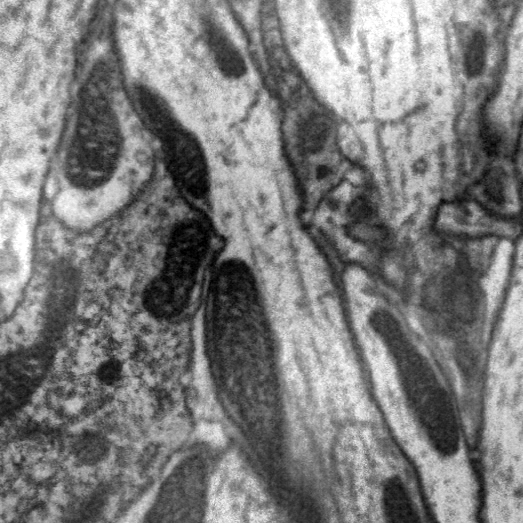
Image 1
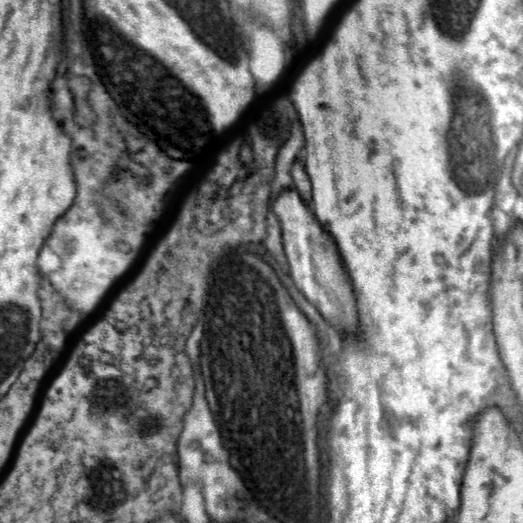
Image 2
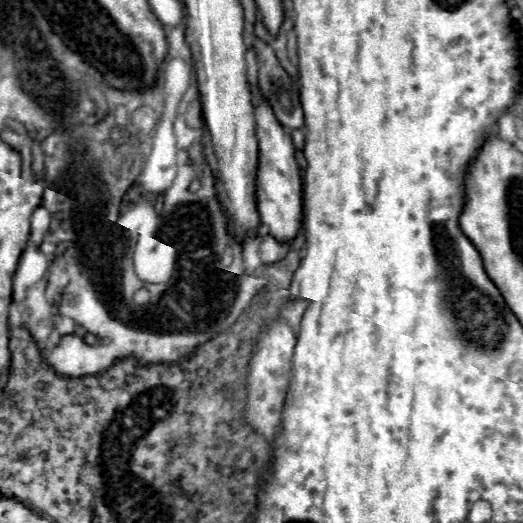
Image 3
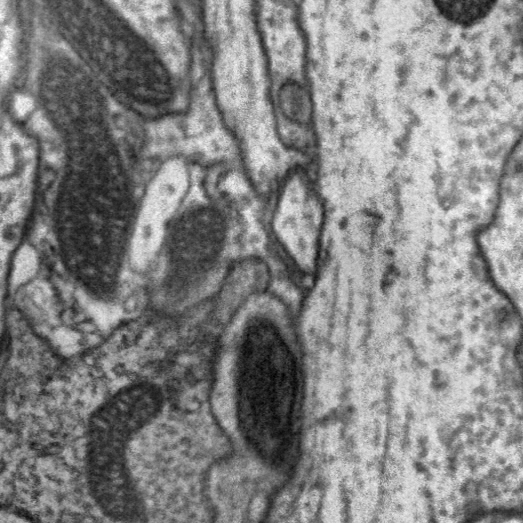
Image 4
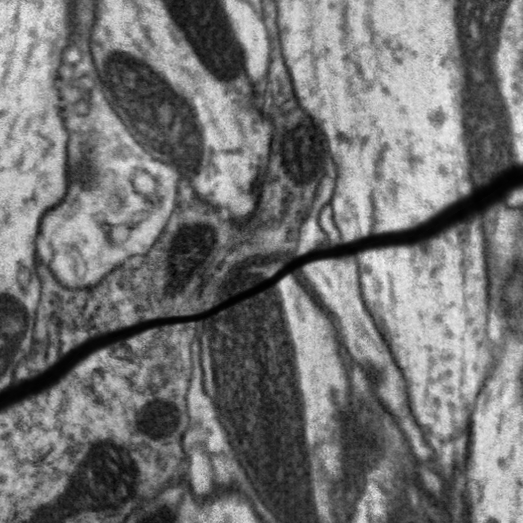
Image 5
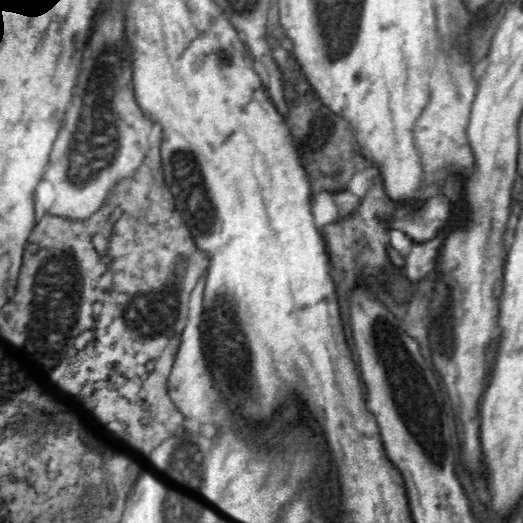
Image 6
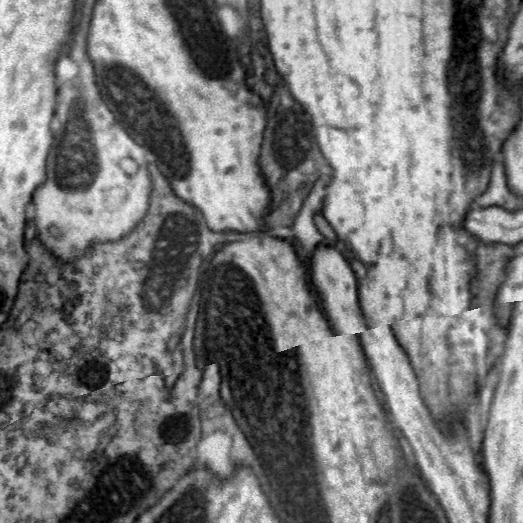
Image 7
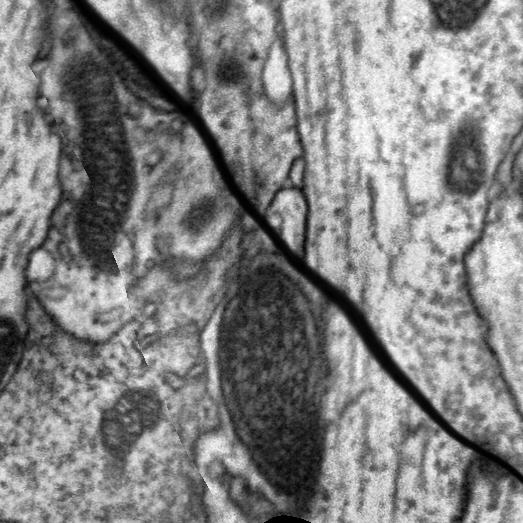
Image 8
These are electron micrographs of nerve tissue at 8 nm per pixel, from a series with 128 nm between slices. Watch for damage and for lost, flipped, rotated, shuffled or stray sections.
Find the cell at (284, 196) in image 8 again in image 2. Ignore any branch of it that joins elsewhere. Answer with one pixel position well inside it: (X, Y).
(310, 253)

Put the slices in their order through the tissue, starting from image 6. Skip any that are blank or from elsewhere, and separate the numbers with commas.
6, 1, 7, 5, 2, 8, 4, 3

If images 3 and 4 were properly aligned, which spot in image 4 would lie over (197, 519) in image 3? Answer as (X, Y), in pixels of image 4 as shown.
(185, 515)

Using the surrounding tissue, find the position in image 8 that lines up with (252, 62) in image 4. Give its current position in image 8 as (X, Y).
(235, 64)

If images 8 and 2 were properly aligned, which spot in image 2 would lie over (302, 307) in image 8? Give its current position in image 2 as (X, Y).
(287, 322)

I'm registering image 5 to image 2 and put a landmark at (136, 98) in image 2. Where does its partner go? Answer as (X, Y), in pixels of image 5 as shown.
(127, 99)

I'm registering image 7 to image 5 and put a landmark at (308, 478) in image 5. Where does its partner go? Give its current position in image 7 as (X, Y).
(325, 488)

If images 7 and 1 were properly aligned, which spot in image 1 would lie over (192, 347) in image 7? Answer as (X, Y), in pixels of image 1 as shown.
(203, 344)

